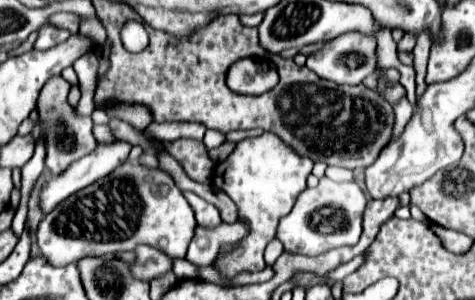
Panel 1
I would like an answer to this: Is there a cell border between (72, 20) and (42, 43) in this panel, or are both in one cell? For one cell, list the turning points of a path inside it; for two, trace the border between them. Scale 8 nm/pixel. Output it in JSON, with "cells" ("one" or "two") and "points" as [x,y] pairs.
{"cells":"two","points":[[48,23],[52,24],[54,27],[60,27]]}

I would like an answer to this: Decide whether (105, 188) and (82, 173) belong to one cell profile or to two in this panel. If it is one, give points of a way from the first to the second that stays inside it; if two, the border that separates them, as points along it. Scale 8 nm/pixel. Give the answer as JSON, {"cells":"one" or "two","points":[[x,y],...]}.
{"cells":"two","points":[[44,216],[51,213],[62,201],[71,197],[74,193],[79,193],[88,185],[92,185],[92,183],[115,171],[127,160]]}

